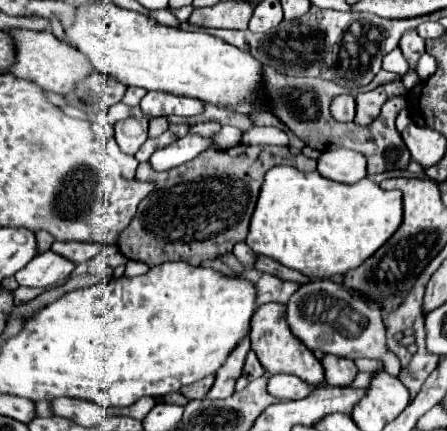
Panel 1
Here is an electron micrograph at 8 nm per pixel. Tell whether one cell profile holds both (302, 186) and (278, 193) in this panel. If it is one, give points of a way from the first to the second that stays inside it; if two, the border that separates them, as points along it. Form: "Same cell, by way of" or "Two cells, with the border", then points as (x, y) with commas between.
Same cell, by way of (290, 185)

